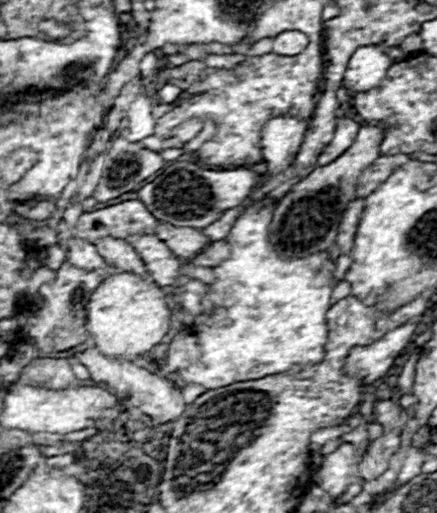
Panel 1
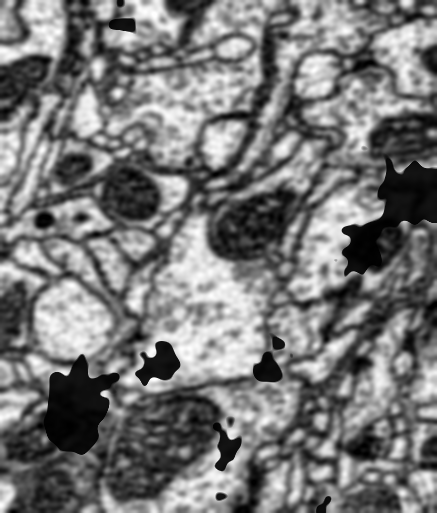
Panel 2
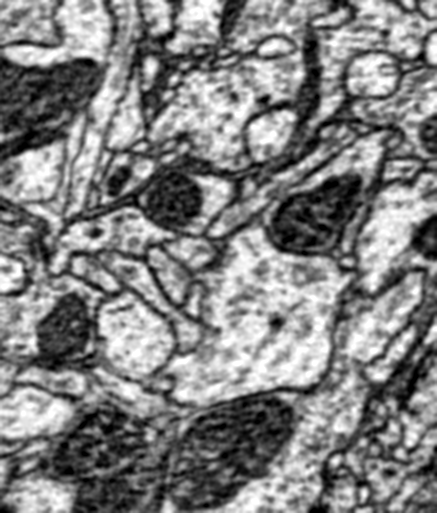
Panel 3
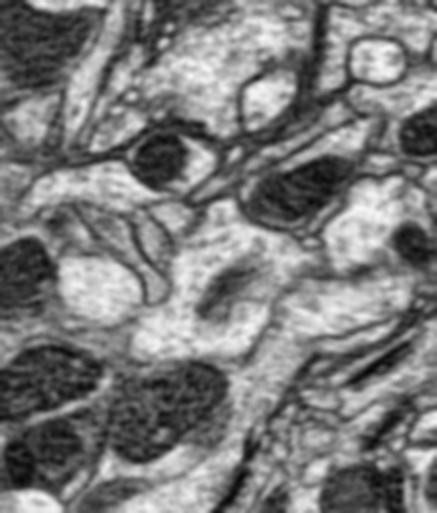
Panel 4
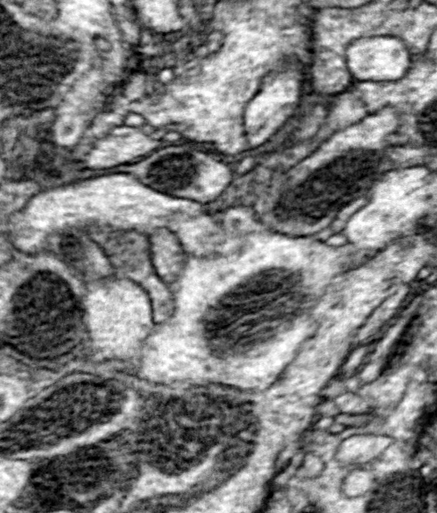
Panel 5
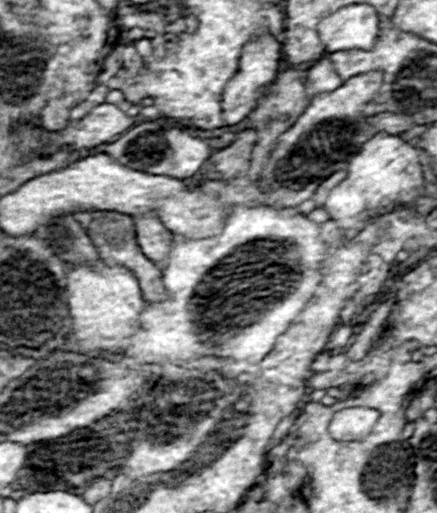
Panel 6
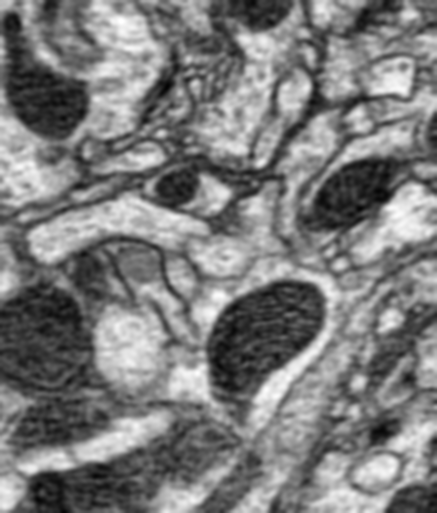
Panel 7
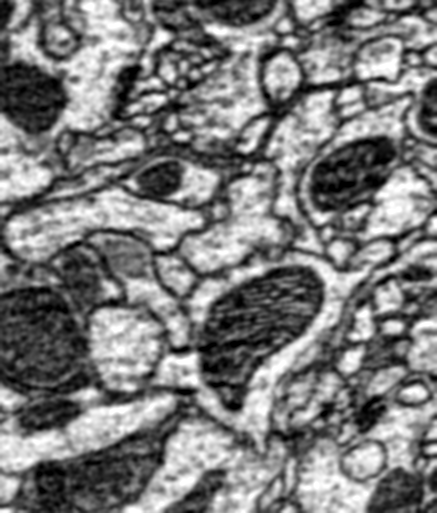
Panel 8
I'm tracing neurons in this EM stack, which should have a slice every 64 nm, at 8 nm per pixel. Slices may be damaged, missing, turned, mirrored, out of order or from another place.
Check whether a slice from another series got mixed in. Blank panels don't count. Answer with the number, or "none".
none

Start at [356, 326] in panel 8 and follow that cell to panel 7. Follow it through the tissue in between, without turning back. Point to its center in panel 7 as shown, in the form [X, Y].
[369, 354]

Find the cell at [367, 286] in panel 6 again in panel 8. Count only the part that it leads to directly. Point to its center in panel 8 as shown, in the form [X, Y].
[388, 297]

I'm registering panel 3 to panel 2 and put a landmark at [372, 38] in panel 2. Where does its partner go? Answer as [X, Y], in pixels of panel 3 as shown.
[425, 39]

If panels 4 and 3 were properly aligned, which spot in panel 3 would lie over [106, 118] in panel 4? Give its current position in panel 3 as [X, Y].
[113, 170]

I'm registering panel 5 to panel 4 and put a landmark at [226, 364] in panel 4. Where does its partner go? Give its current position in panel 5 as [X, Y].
[250, 384]

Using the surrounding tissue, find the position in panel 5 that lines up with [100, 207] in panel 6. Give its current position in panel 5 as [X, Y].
[116, 227]

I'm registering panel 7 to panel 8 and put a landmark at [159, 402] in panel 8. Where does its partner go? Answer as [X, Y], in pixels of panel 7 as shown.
[171, 417]

